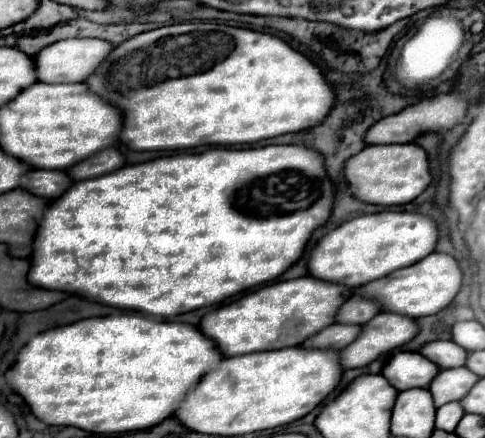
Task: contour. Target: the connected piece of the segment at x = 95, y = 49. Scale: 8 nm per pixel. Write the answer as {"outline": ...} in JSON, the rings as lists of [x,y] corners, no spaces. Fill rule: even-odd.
{"outline":[[[64,39],[56,41],[50,47],[44,47],[36,55],[38,63],[38,79],[42,83],[78,83],[86,81],[94,71],[98,71],[98,65],[106,61],[110,51],[114,49],[114,43],[104,41],[104,39]]]}

